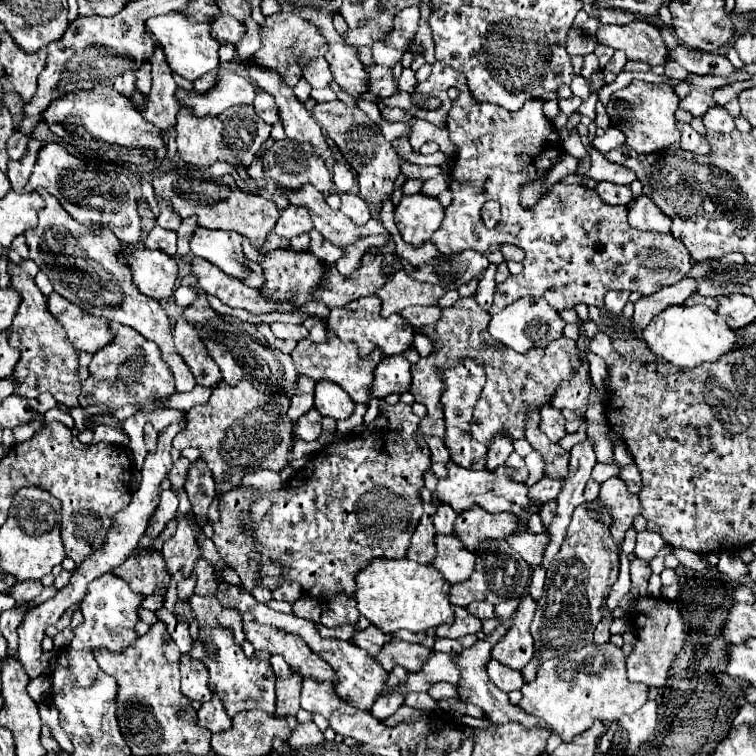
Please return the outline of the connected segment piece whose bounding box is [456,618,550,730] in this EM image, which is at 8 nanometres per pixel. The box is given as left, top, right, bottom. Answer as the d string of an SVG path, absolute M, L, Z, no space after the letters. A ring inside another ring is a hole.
M498 618L498 620L500 620L500 624L496 626L496 630L494 630L492 634L488 634L484 640L478 640L472 648L462 650L462 654L456 658L456 664L458 664L460 672L462 672L462 680L460 680L460 684L458 684L460 696L462 696L464 702L470 702L470 704L480 706L480 708L490 716L490 720L492 720L494 724L520 722L526 730L530 730L530 728L550 730L548 724L544 724L542 720L538 720L538 718L534 718L534 716L530 716L530 714L526 714L526 712L520 712L520 708L514 706L514 704L508 700L508 694L502 692L502 690L498 690L498 688L494 688L494 684L490 684L490 678L486 676L486 660L490 660L490 650L492 650L492 646L498 644L500 638L502 638L502 636L508 632L508 628L512 626L512 618Z

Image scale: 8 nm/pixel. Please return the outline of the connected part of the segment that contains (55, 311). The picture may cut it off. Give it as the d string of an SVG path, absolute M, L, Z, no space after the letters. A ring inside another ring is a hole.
M52 292L48 298L48 310L64 326L70 342L80 352L94 354L114 340L110 322L104 316L94 316L58 296L56 292Z

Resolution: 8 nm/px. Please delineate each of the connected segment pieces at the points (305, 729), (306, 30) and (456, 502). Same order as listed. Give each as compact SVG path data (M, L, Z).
M310 720L310 722L304 722L304 724L298 724L292 734L288 736L288 744L292 748L300 748L300 746L318 746L324 742L324 734L316 728L316 724Z
M280 12L280 14L268 16L266 24L261 27L260 34L262 44L256 52L258 64L276 68L282 80L286 80L286 84L290 86L296 86L298 80L302 78L302 60L298 60L298 56L324 56L328 52L328 42L320 34L318 26L292 12Z
M448 462L446 468L448 468L448 476L438 482L434 494L440 502L450 504L458 514L476 504L486 512L514 512L518 518L528 520L534 512L540 510L540 506L530 504L530 500L526 496L526 492L528 492L526 484L516 484L510 480L512 470L508 466L498 466L496 470L486 472L486 470L466 470L454 462Z

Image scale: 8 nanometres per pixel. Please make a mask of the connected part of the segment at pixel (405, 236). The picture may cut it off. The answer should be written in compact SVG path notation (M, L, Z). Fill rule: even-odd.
M412 194L404 196L396 206L396 226L402 240L412 246L422 246L440 228L444 208L436 196Z

